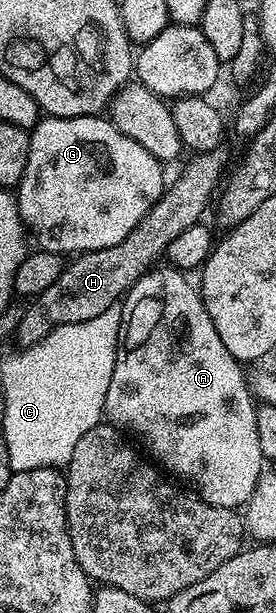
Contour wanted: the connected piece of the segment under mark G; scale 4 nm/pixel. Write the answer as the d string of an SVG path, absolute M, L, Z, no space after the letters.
M102 115L92 117L52 117L43 116L33 129L29 130L30 146L28 147L28 167L24 167L22 181L16 187L16 200L18 203L18 214L22 217L22 224L38 240L38 249L46 249L49 253L60 253L63 255L79 255L84 253L100 251L102 248L115 247L122 239L147 215L157 200L160 199L168 186L168 177L162 174L163 162L158 161L136 139L124 135L112 122Z

